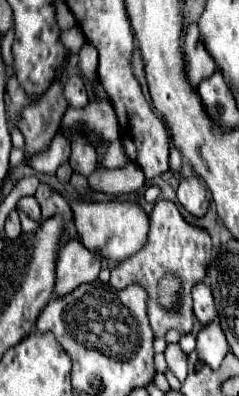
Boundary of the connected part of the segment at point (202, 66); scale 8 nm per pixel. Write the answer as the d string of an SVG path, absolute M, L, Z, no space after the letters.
M190 23L186 27L186 35L184 35L184 53L186 53L186 75L192 87L198 87L198 83L206 77L210 77L216 71L216 63L214 59L208 55L202 39L200 39L200 31L196 23Z

